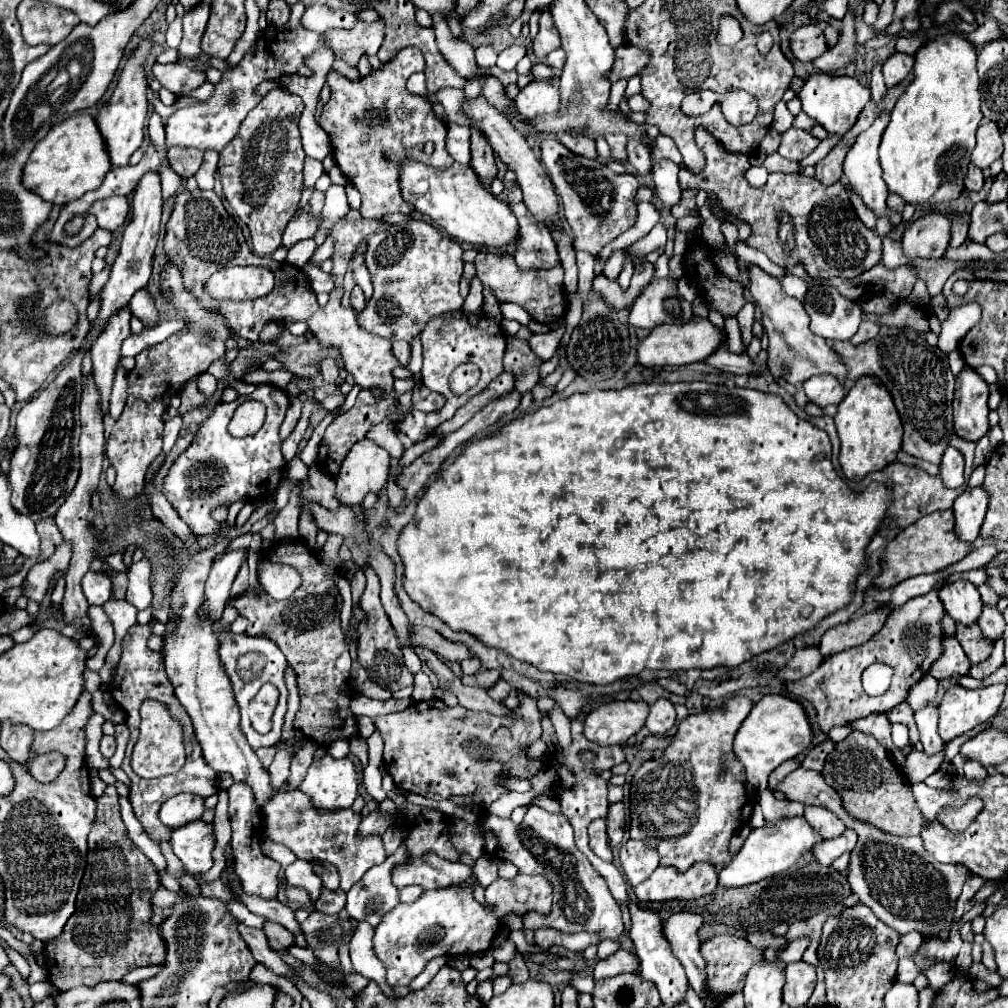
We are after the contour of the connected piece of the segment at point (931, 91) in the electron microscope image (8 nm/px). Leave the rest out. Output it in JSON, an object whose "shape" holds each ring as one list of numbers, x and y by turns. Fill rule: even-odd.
{"shape":[[950,31,944,39,928,39,916,51,914,79,894,105,880,143,884,181,908,203,944,203,962,193,962,177,966,177,976,129,982,121,976,47,962,31]]}

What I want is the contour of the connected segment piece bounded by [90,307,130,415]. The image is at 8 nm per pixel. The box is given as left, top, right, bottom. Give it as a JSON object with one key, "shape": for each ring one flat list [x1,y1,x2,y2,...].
{"shape":[[122,309,114,321,110,321,110,329,98,337,92,345,92,363,94,363,94,383,100,393,100,411,102,415,108,413,110,405,110,389,114,383,114,373,120,363,120,345,130,335,130,309]]}

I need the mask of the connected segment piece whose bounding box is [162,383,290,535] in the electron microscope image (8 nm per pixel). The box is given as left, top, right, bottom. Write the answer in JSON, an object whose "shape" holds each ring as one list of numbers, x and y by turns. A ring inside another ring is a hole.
{"shape":[[258,383,250,395,238,397,232,403,214,405,210,417,200,423,194,433,194,441,190,447,176,457,168,475,164,477,162,491,170,505,176,509,178,517,196,533,196,535,214,535,220,533,220,523,212,519,212,511,216,507,230,507,232,503,244,501,266,501,272,497,282,483,284,477,284,455,282,455,282,439,280,425,284,423,284,415,290,407,290,399,284,389,272,383],[246,399,256,399,266,405,266,421,256,435,250,437,230,437,228,423,240,403]]}

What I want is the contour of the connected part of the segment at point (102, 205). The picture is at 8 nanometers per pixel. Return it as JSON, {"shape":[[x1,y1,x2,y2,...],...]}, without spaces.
{"shape":[[108,197,108,199,96,201,90,211,96,217,100,229,114,231,116,227,120,227,126,221,128,201,126,201,126,197]]}

